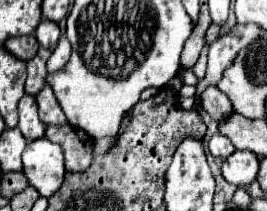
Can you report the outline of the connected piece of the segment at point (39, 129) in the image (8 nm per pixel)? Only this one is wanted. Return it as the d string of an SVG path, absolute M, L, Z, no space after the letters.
M25 94L19 102L19 126L17 128L23 132L23 136L29 142L43 138L45 134L45 124L37 116L37 102L29 94Z

